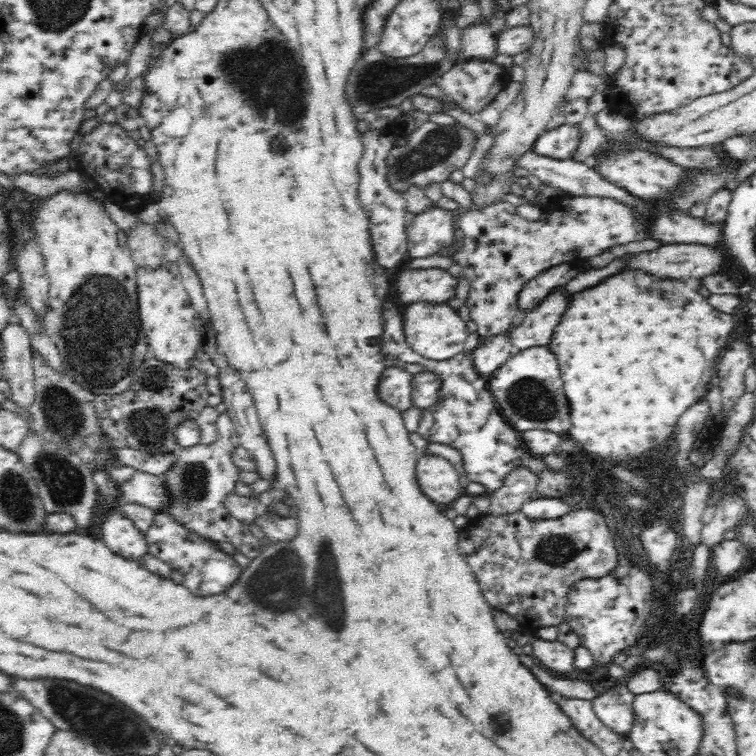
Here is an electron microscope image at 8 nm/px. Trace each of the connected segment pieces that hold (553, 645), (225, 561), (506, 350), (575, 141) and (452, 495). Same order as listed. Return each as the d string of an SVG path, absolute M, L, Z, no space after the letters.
M537 636L532 640L534 660L540 660L544 666L552 668L552 672L568 674L574 670L574 650L561 641L542 640Z
M157 514L154 524L144 534L144 539L148 546L147 552L168 564L172 570L180 571L186 588L190 588L190 592L198 592L198 596L224 592L239 580L242 568L233 557L221 551L216 544L192 535L170 516Z
M510 330L496 336L483 337L480 344L470 352L474 370L481 377L490 380L492 373L497 371L511 356L519 351L510 339Z
M564 123L558 128L544 131L536 140L533 149L542 156L567 160L574 156L578 144L580 144L578 127Z
M420 453L416 473L422 492L434 503L451 506L465 493L464 488L458 483L459 472L443 456Z

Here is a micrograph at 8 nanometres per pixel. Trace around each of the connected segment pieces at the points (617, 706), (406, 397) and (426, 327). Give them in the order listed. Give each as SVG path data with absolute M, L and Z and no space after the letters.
M622 685L614 687L606 694L591 699L596 716L614 732L627 737L634 726L634 694L628 687Z
M398 366L386 367L381 376L380 397L402 411L413 406L412 381L414 374Z
M418 301L401 306L401 312L404 336L414 352L430 360L446 360L464 352L464 342L469 334L466 322L460 318L458 310L450 308L447 302Z

